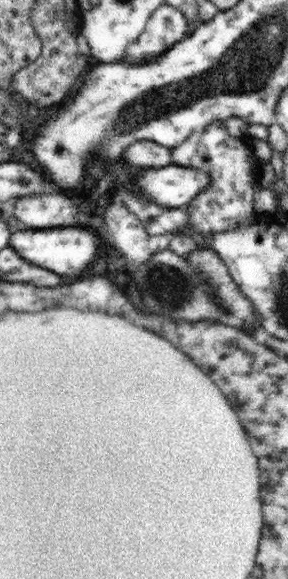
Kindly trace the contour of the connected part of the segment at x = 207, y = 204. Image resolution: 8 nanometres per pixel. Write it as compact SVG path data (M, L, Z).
M212 122L204 131L193 133L180 146L170 149L172 163L178 166L197 168L210 175L212 184L194 196L188 204L182 206L190 213L188 223L196 233L219 233L233 229L238 225L247 225L249 218L255 214L253 209L255 184L259 182L259 167L248 142L248 138L233 138L226 131L224 122Z

